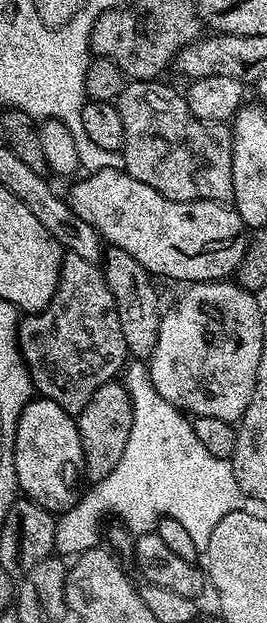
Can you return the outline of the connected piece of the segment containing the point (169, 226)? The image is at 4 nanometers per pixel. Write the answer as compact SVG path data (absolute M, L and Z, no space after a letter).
M118 167L82 177L74 180L71 195L66 196L73 213L89 221L104 244L135 258L150 276L164 275L182 285L194 285L227 281L236 274L246 255L249 230L233 206L208 199L169 201Z

